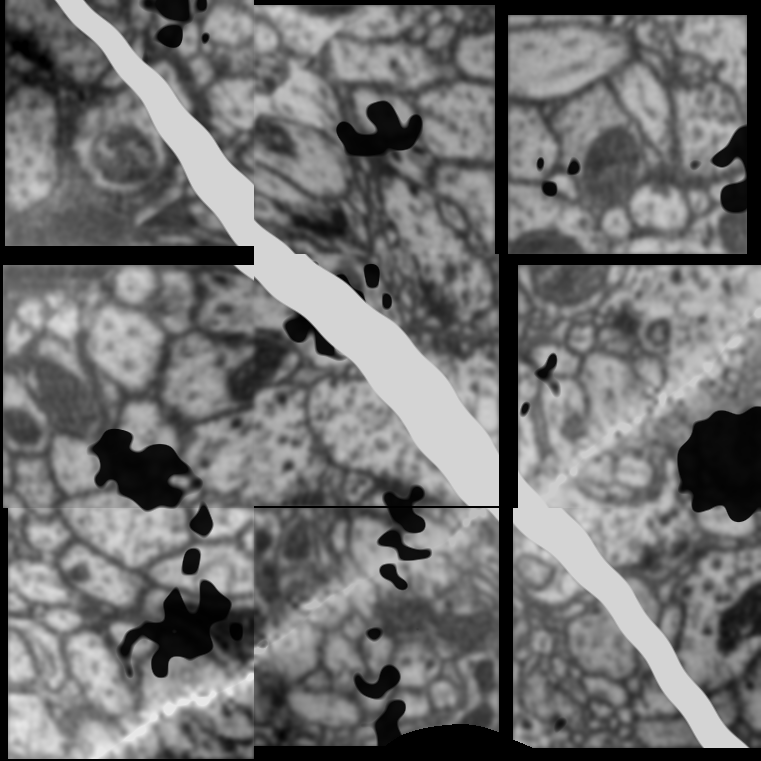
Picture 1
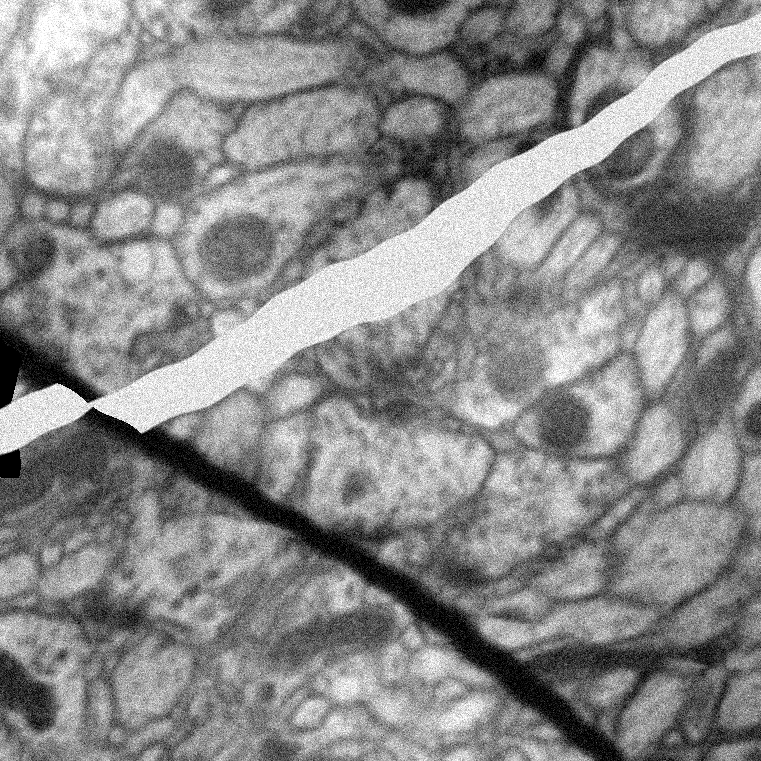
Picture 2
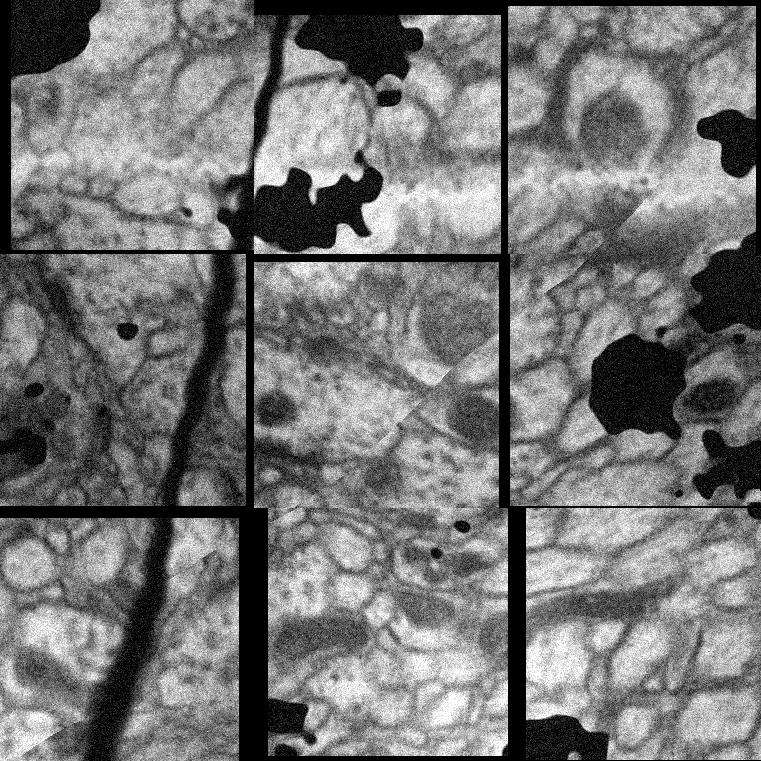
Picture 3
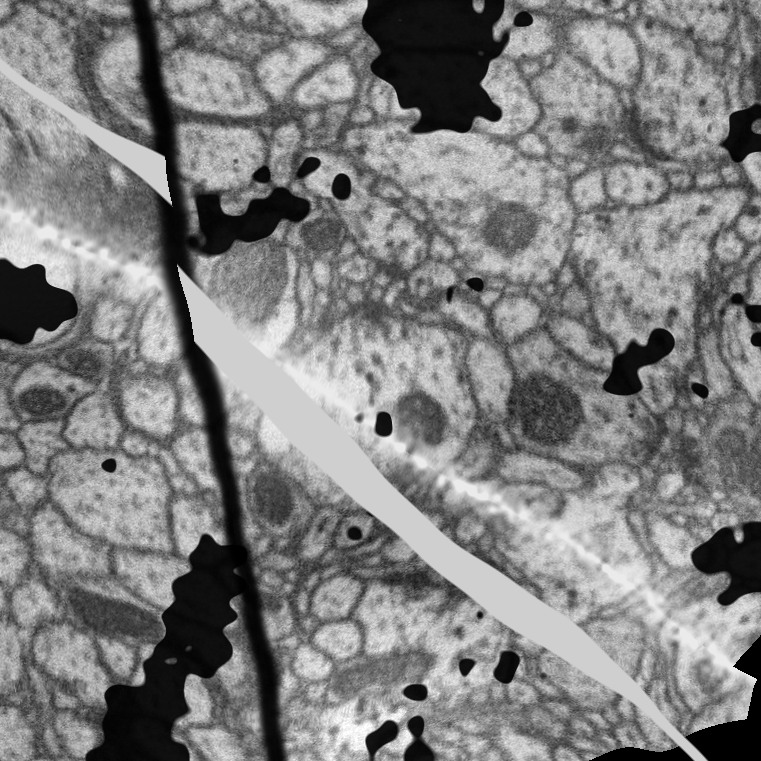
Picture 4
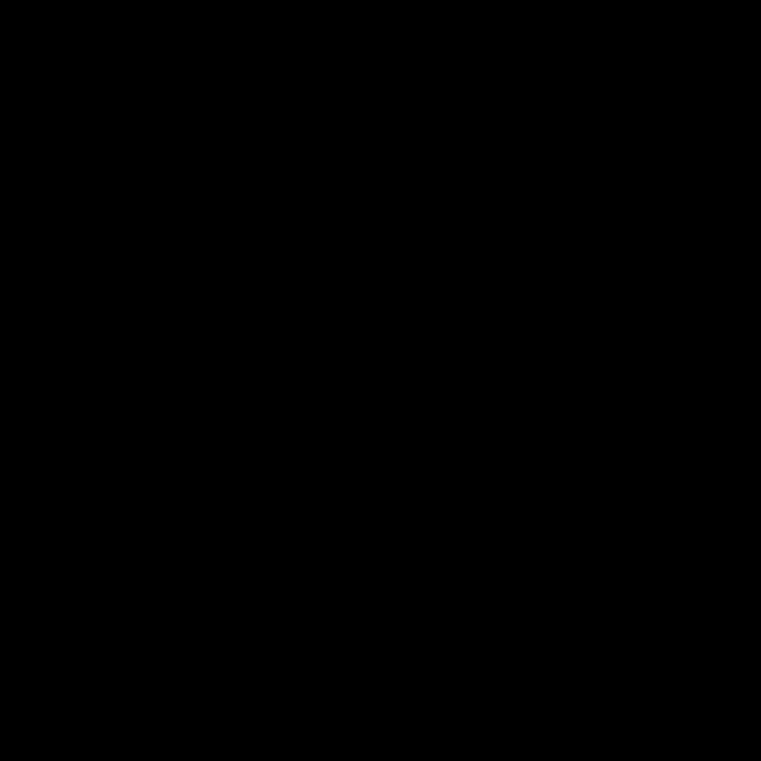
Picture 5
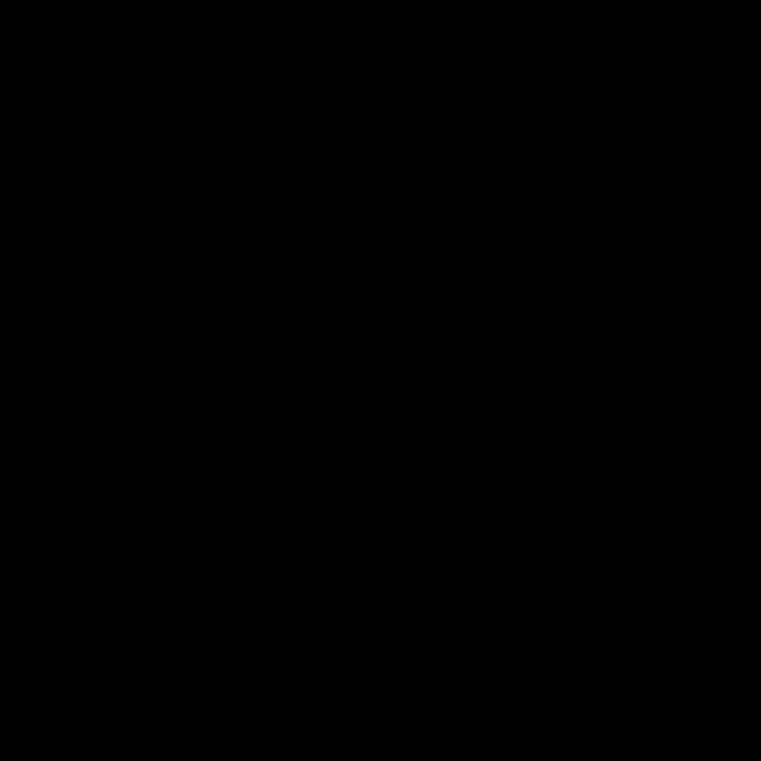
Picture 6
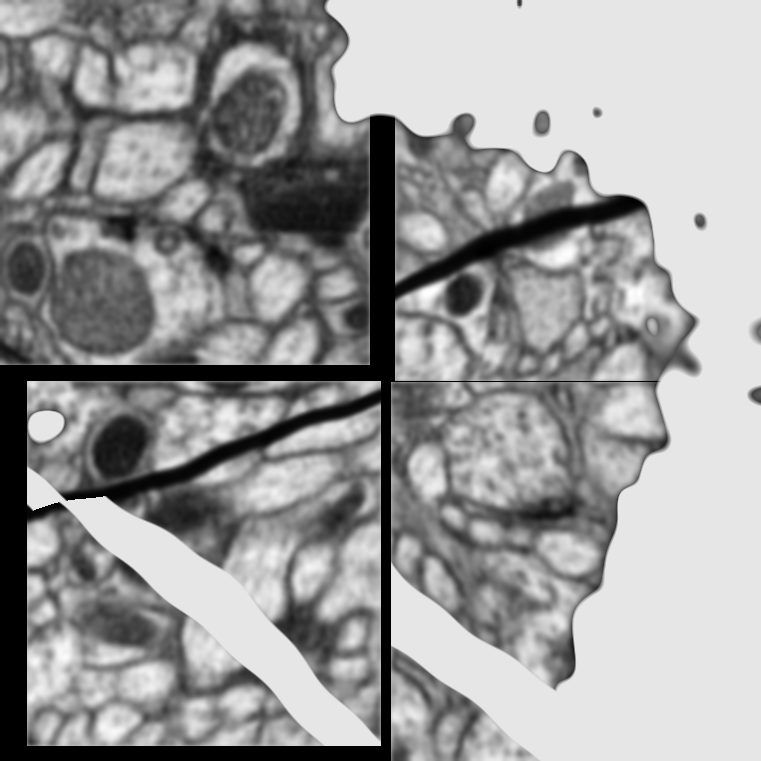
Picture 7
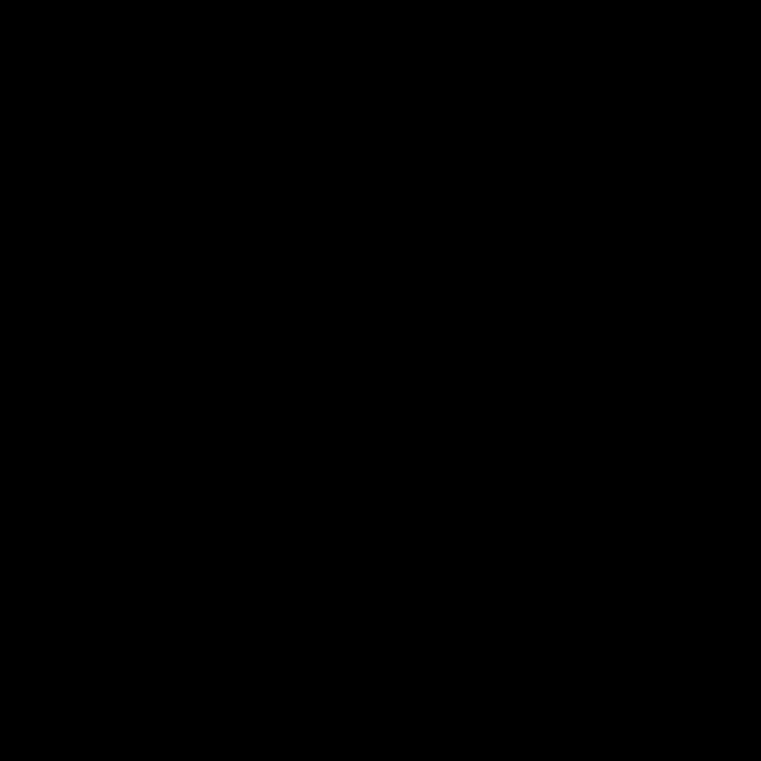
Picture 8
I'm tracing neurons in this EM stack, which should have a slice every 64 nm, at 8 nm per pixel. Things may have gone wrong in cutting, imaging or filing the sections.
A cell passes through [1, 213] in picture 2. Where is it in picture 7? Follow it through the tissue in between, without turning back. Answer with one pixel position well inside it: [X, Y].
[426, 476]

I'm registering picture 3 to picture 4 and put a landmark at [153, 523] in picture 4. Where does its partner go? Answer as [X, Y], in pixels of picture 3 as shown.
[581, 522]

